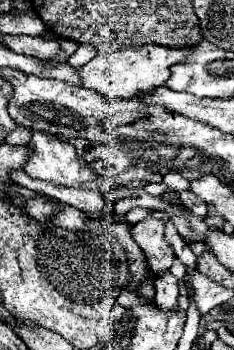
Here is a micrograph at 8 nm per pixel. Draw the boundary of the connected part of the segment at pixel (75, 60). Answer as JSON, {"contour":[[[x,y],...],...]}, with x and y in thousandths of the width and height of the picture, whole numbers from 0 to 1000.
{"contour":[[[333,126],[333,143],[308,154],[291,183],[312,194],[350,194],[350,183],[393,171],[393,160],[410,160],[410,137],[393,126]]]}

